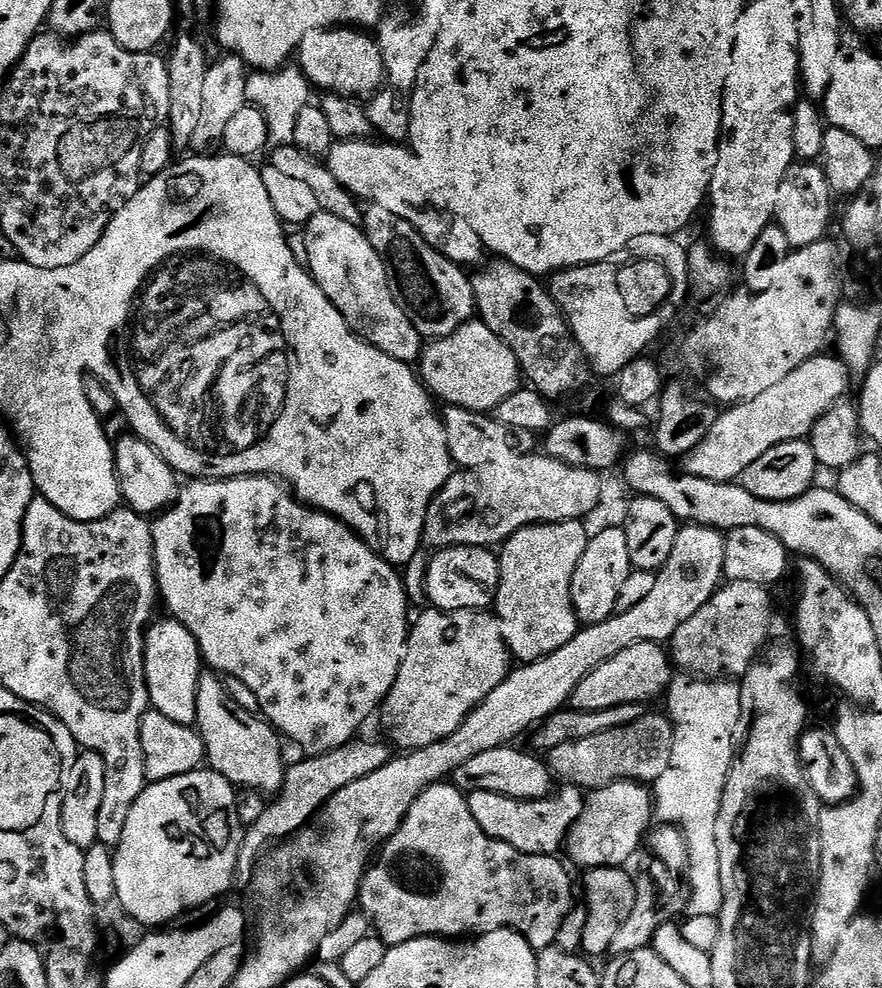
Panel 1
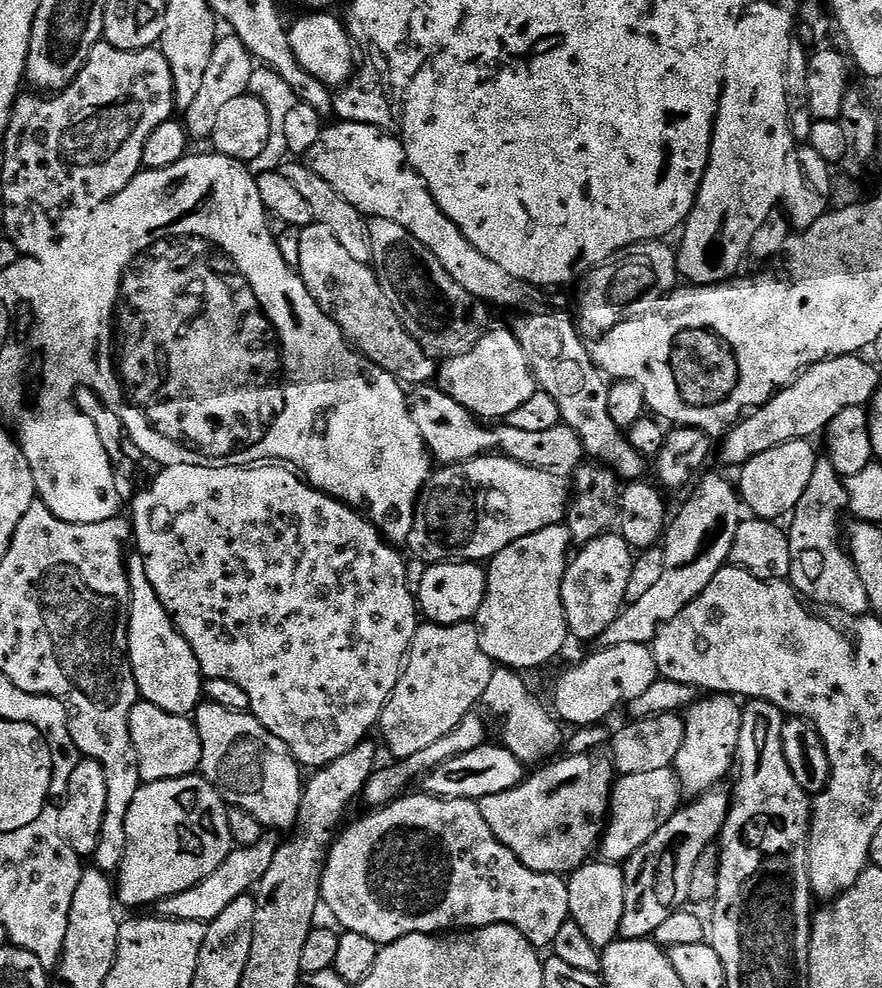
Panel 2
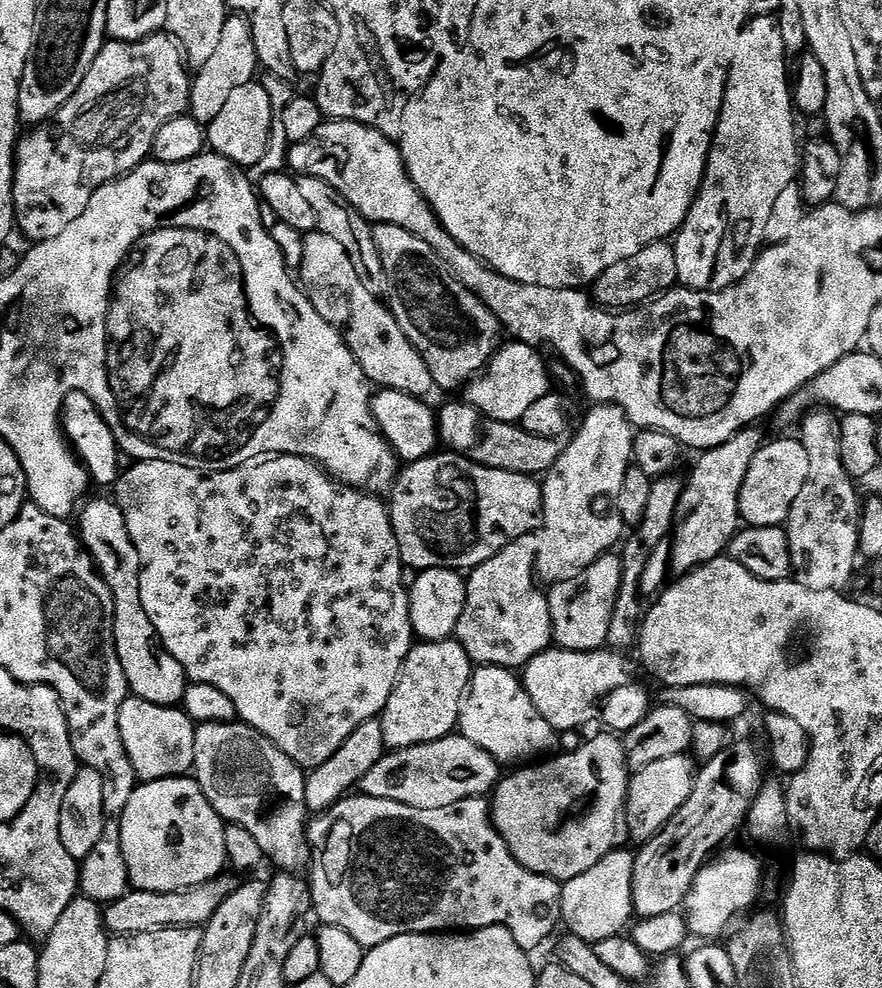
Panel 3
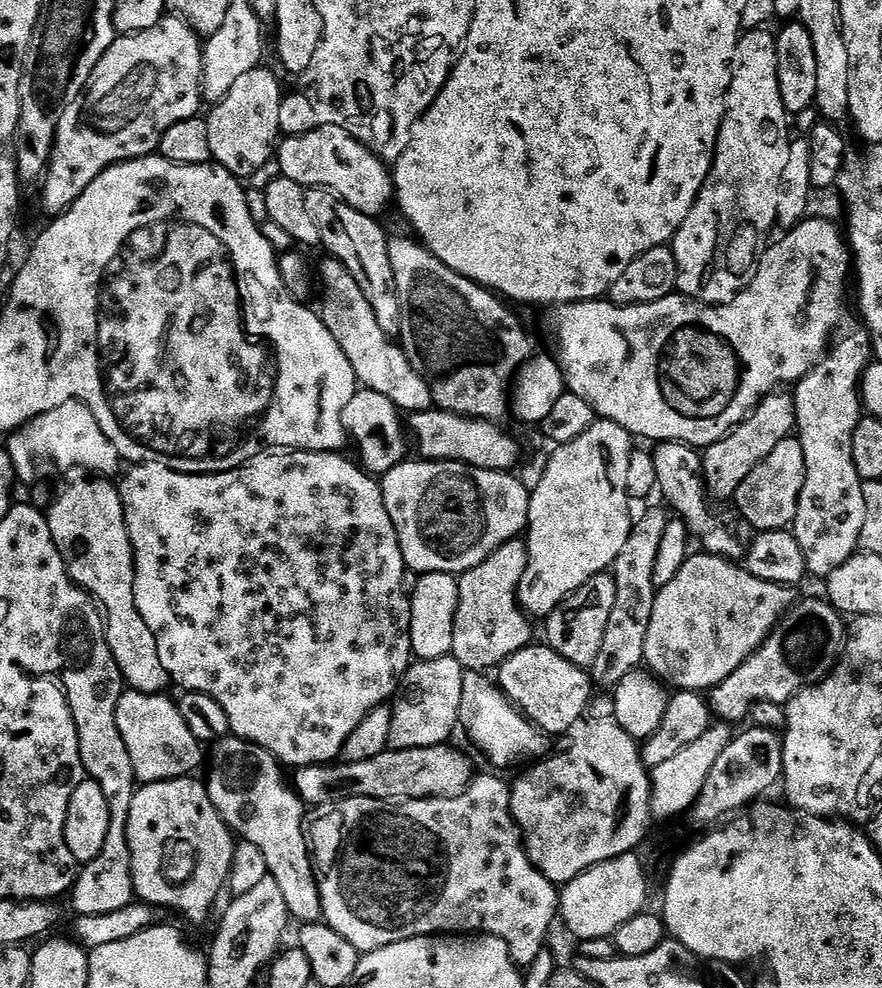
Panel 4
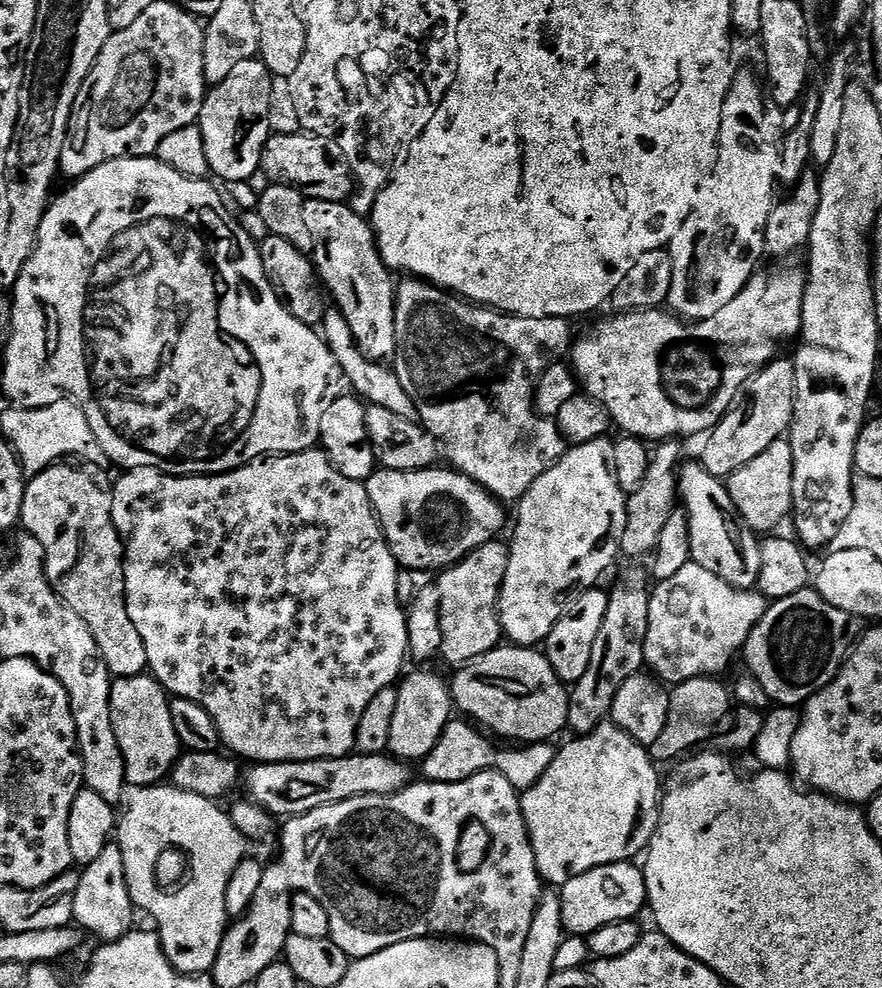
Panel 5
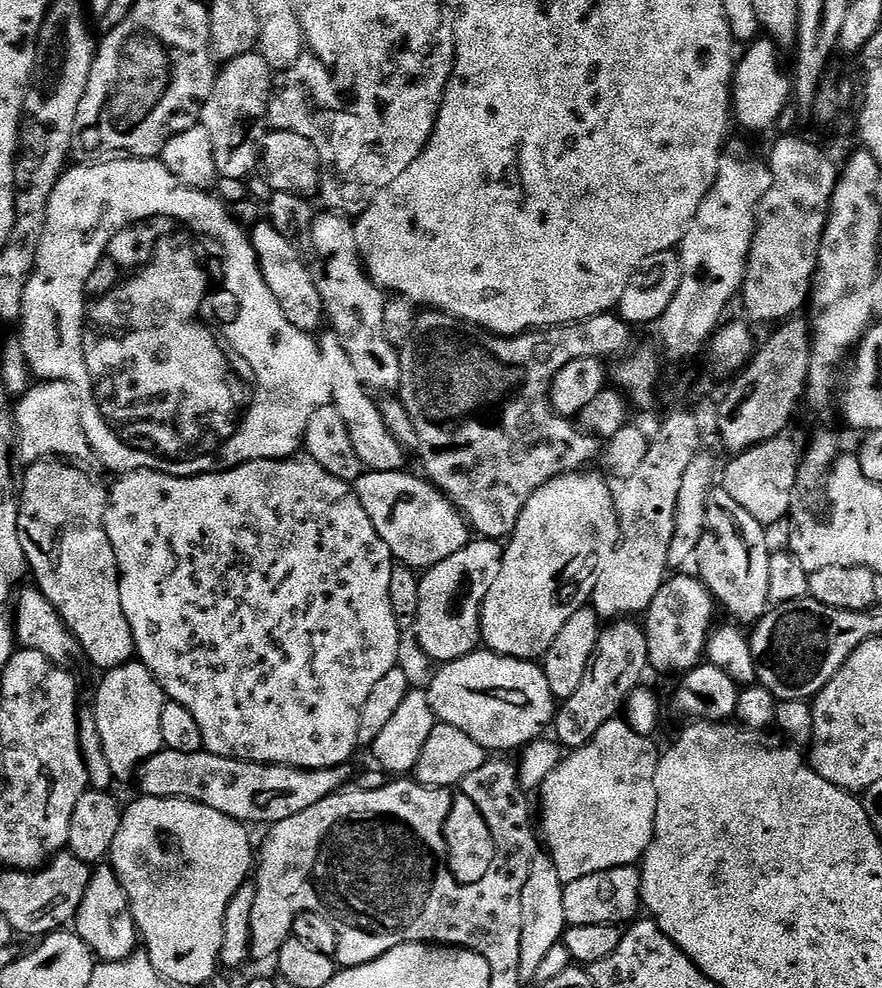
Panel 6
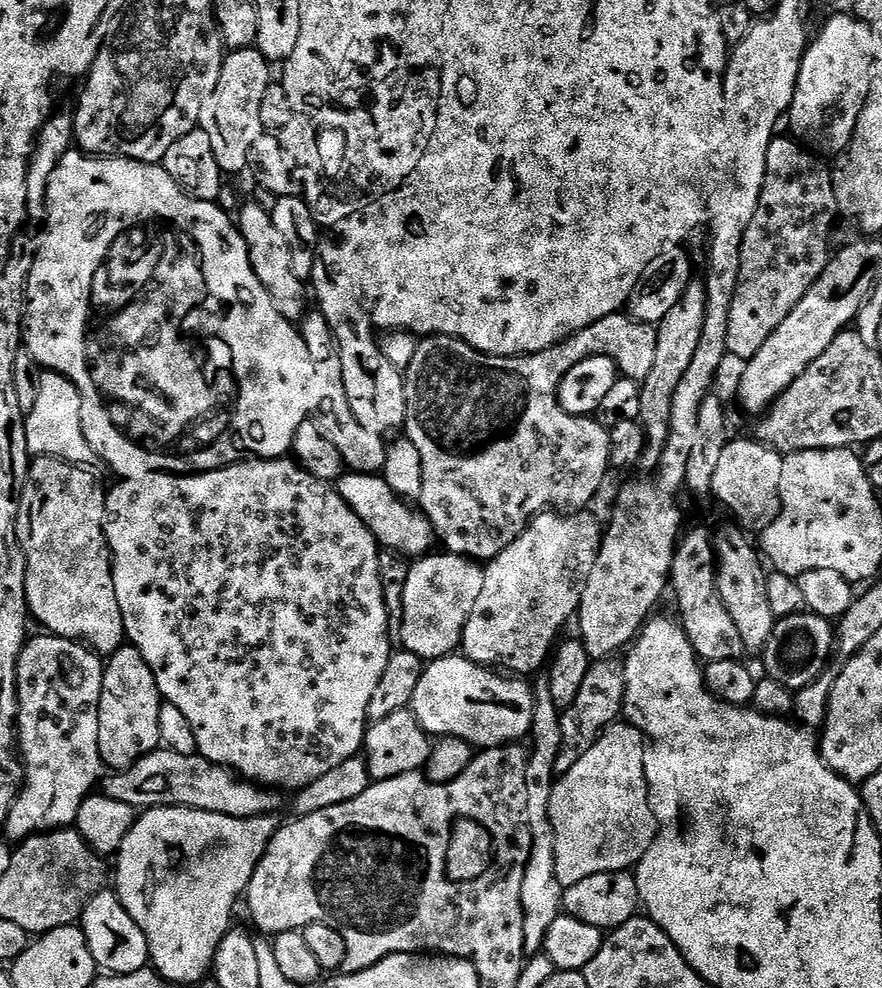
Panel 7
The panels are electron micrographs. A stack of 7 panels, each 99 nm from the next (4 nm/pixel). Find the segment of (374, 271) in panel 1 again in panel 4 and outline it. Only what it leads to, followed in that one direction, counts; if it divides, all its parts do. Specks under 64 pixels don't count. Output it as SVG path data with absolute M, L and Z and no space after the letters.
M324 258L318 268L318 284L324 287L324 297L320 300L318 315L334 334L334 342L342 346L342 354L350 358L350 366L354 370L357 381L363 387L374 390L374 394L383 394L390 398L401 413L411 414L424 412L433 407L432 395L425 377L410 366L404 349L389 333L382 330L374 310L362 294L362 290L342 262Z

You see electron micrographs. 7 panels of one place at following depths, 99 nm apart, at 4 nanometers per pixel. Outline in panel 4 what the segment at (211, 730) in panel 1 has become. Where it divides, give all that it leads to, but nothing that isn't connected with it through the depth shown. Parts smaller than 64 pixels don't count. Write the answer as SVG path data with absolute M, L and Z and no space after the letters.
M223 736L211 748L212 765L206 779L210 802L240 840L254 842L262 850L268 875L278 882L289 917L300 924L317 923L324 912L312 871L312 853L304 836L306 805L296 795L295 787L284 781L285 769L270 750L240 736Z

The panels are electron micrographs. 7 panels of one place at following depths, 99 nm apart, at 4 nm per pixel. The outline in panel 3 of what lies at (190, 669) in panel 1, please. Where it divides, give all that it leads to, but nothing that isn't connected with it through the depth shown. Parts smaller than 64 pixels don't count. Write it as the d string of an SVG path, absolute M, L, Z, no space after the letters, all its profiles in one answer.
M115 499L92 500L79 509L80 524L78 535L81 544L92 555L92 562L97 572L110 586L112 597L116 600L116 617L114 618L114 638L118 650L118 662L126 674L128 691L131 695L158 706L171 708L179 705L190 683L182 670L178 658L171 656L160 642L154 630L154 622L146 614L140 597L140 559L138 550L126 530L126 518L116 505Z

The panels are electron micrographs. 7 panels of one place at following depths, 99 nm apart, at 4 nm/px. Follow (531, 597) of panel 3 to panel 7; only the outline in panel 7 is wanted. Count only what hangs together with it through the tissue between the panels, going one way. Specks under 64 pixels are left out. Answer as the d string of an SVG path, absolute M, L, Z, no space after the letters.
M429 554L419 557L410 567L406 575L405 590L402 591L402 630L399 643L403 651L413 652L425 662L431 662L443 656L453 655L461 647L464 639L464 627L470 618L470 610L474 610L474 602L478 602L478 594L482 594L484 568L467 556Z

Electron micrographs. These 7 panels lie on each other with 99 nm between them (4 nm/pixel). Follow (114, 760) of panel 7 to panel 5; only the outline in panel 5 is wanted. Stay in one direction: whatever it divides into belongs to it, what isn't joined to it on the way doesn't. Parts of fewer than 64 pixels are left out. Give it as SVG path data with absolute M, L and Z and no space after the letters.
M151 674L113 679L110 714L114 722L114 738L118 738L126 762L128 784L133 789L159 785L163 781L160 779L171 773L182 755L178 730L174 730L169 693Z

